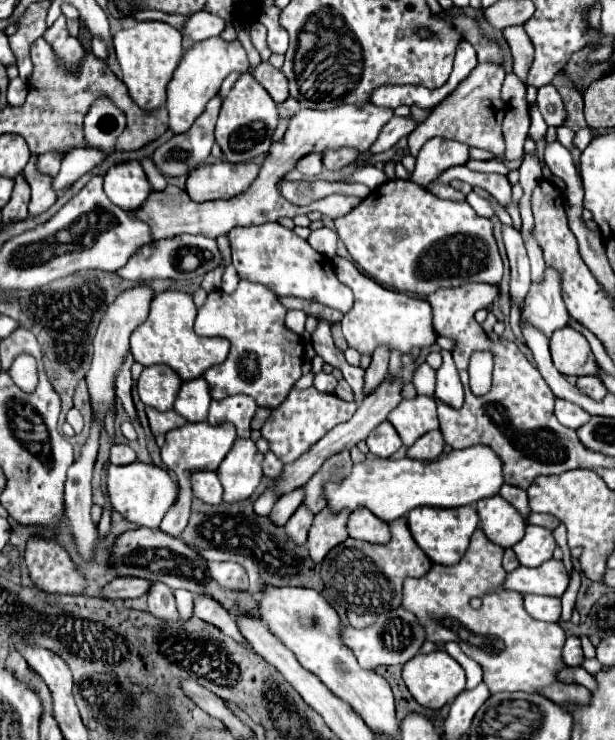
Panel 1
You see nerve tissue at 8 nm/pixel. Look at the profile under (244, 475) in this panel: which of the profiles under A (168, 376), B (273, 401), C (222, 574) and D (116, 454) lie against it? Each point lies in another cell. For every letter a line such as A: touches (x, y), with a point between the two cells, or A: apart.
A: apart
B: apart
C: apart
D: apart

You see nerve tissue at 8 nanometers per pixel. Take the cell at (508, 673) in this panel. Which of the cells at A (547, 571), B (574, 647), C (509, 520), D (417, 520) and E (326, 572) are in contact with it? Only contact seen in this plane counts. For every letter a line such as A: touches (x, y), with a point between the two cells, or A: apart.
A: touches (509, 589)
B: touches (561, 654)
C: touches (489, 538)
D: touches (462, 556)
E: touches (414, 577)

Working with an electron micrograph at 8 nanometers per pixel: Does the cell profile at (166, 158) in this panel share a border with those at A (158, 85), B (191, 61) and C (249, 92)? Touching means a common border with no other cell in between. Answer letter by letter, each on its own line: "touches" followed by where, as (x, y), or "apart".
A: apart
B: touches (196, 118)
C: touches (216, 120)

